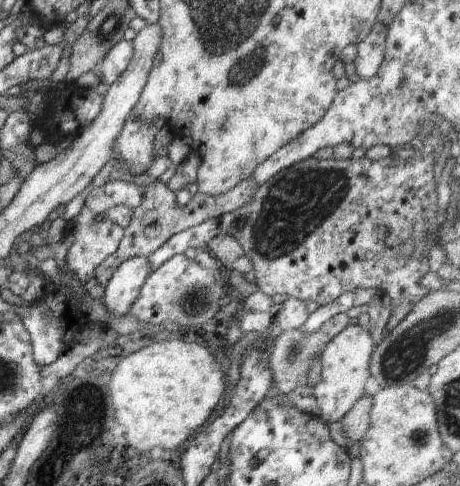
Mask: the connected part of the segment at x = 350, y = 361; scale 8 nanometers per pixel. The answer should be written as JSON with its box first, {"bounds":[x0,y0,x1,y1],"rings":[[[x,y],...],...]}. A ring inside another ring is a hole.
{"bounds":[312,324,375,425],"rings":[[[348,324],[326,344],[321,355],[322,379],[313,387],[312,392],[318,409],[321,410],[321,415],[318,417],[326,425],[341,421],[356,402],[365,395],[364,385],[371,375],[369,361],[375,346],[374,337],[358,324]]]}

